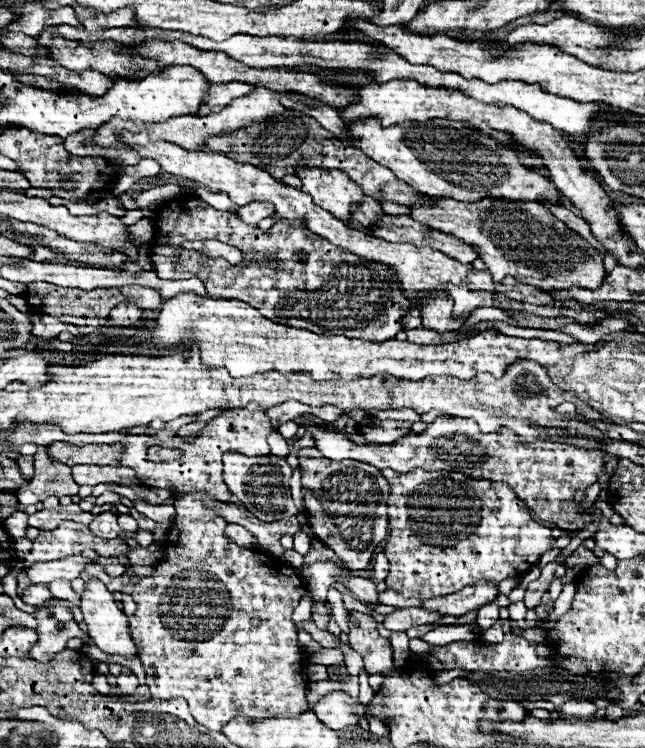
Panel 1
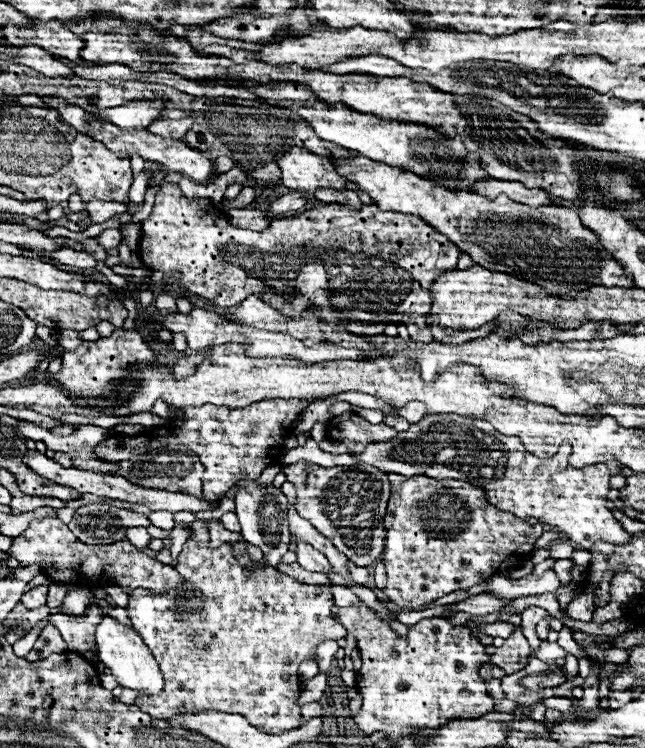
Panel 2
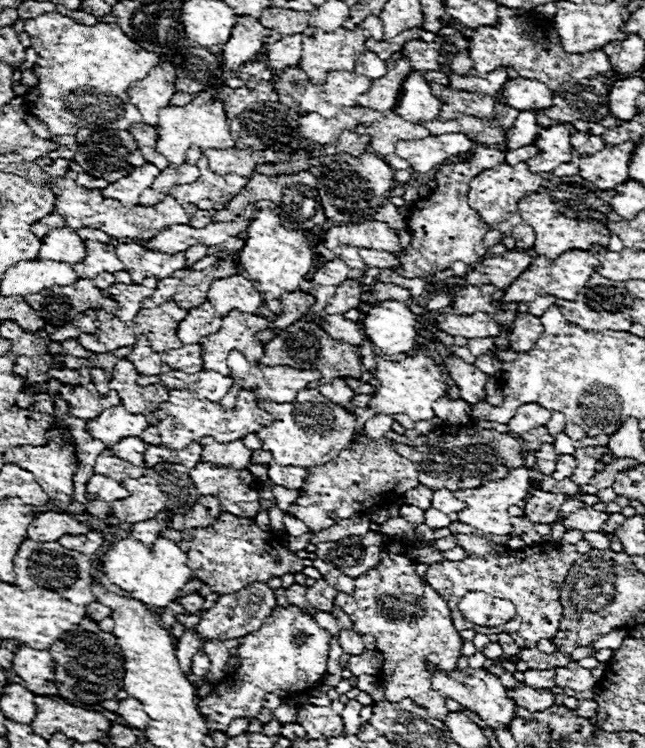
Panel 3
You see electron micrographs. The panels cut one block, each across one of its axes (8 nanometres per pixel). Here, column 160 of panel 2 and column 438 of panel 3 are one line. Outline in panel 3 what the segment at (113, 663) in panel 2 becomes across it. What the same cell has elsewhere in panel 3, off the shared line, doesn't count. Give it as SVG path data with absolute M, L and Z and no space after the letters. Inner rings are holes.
M466 668L466 670L454 670L450 676L446 674L440 674L436 672L434 674L434 688L438 692L442 692L444 698L452 698L456 702L460 702L466 710L478 714L478 718L492 730L496 732L496 728L508 728L510 722L514 720L516 712L516 704L506 696L506 688L500 684L498 676L486 672L486 670L472 670L472 668Z

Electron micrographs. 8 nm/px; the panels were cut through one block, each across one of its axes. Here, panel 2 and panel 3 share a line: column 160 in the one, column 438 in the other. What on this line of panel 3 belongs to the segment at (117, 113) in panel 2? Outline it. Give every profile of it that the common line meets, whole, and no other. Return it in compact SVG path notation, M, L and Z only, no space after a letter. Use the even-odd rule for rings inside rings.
M410 72L402 86L402 96L398 98L398 108L394 108L398 116L404 120L426 122L438 118L440 100L432 94L428 82L420 72Z

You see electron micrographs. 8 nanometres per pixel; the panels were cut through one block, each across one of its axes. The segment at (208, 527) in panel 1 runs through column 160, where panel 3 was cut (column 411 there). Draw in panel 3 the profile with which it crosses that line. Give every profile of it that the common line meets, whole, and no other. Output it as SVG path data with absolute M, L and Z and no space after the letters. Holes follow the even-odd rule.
M390 540L382 552L380 564L358 576L354 584L356 588L352 594L336 594L334 608L340 608L350 616L356 632L376 638L376 648L384 656L380 678L386 702L412 698L416 704L424 706L430 716L444 720L448 714L444 704L446 698L432 688L430 666L450 674L456 668L462 648L462 638L452 626L452 612L446 606L446 600L416 574L416 564L410 560L406 544L400 540ZM400 602L414 608L392 608Z

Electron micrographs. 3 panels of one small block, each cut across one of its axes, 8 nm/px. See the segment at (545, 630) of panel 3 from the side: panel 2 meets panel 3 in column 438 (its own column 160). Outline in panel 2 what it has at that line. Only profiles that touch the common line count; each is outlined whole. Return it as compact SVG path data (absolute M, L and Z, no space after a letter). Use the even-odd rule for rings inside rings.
M40 518L32 520L30 526L12 542L12 548L8 550L8 556L16 558L20 566L38 564L40 568L54 568L54 570L42 570L48 574L52 582L64 582L64 584L88 584L88 588L98 588L104 584L120 586L126 594L130 594L134 588L146 588L152 594L168 594L178 584L184 584L186 580L178 574L176 568L162 564L144 552L136 550L128 540L116 542L116 544L84 544L80 542L66 524L60 522L60 518Z

